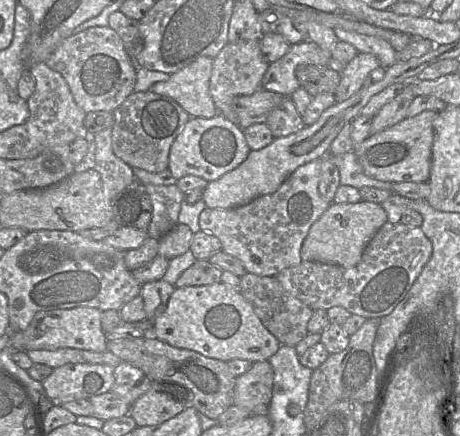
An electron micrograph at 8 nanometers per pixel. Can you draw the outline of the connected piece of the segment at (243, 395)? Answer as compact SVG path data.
M268 360L252 363L244 374L236 378L233 405L247 410L249 415L268 415L273 394L273 382L274 371Z

